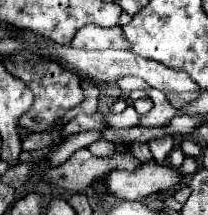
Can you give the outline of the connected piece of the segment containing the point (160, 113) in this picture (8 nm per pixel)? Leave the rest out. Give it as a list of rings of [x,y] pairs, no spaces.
[[[143,86],[143,90],[145,90],[147,96],[155,102],[155,106],[153,106],[147,114],[139,116],[139,126],[143,126],[143,128],[167,126],[179,112],[167,102],[167,98],[165,98],[165,94],[163,94],[161,90],[155,90],[155,88],[151,88],[151,86]]]

